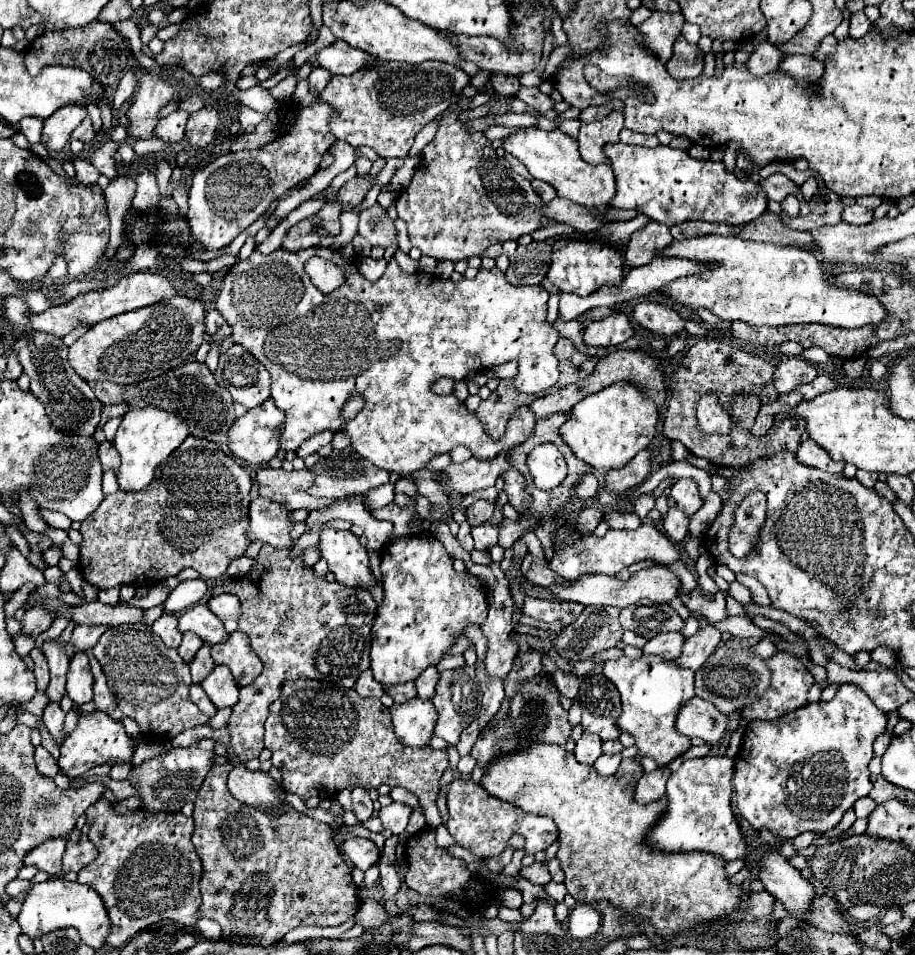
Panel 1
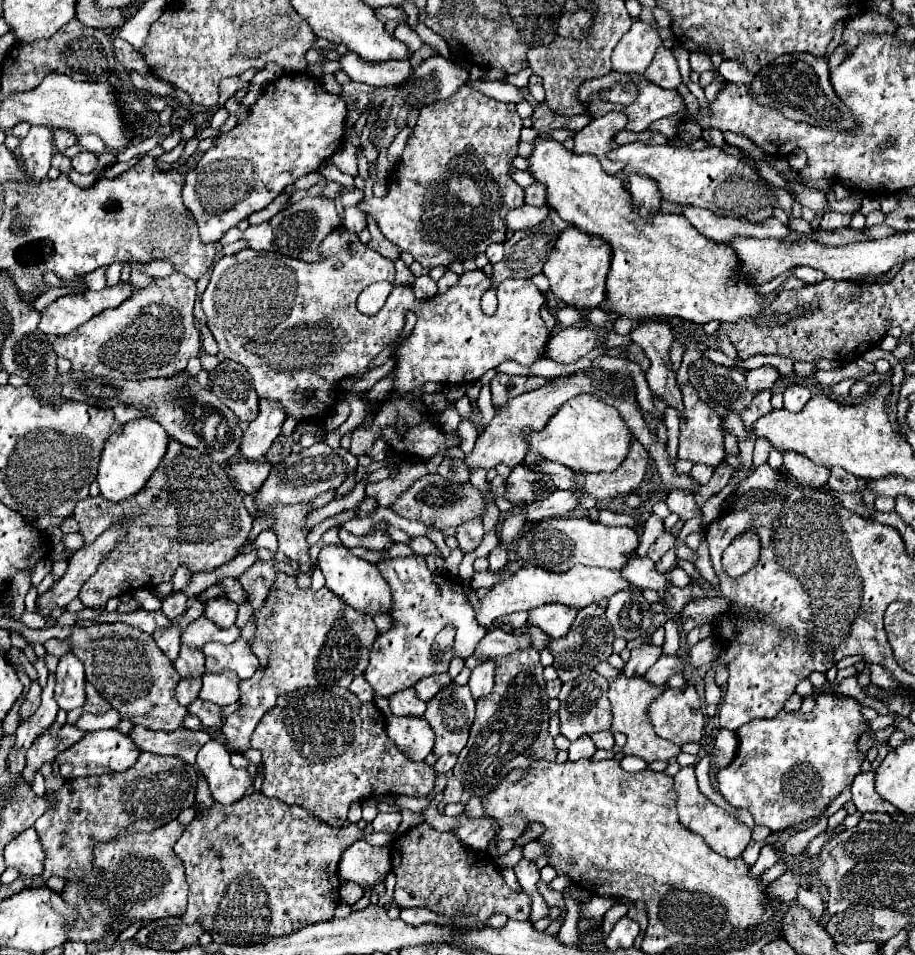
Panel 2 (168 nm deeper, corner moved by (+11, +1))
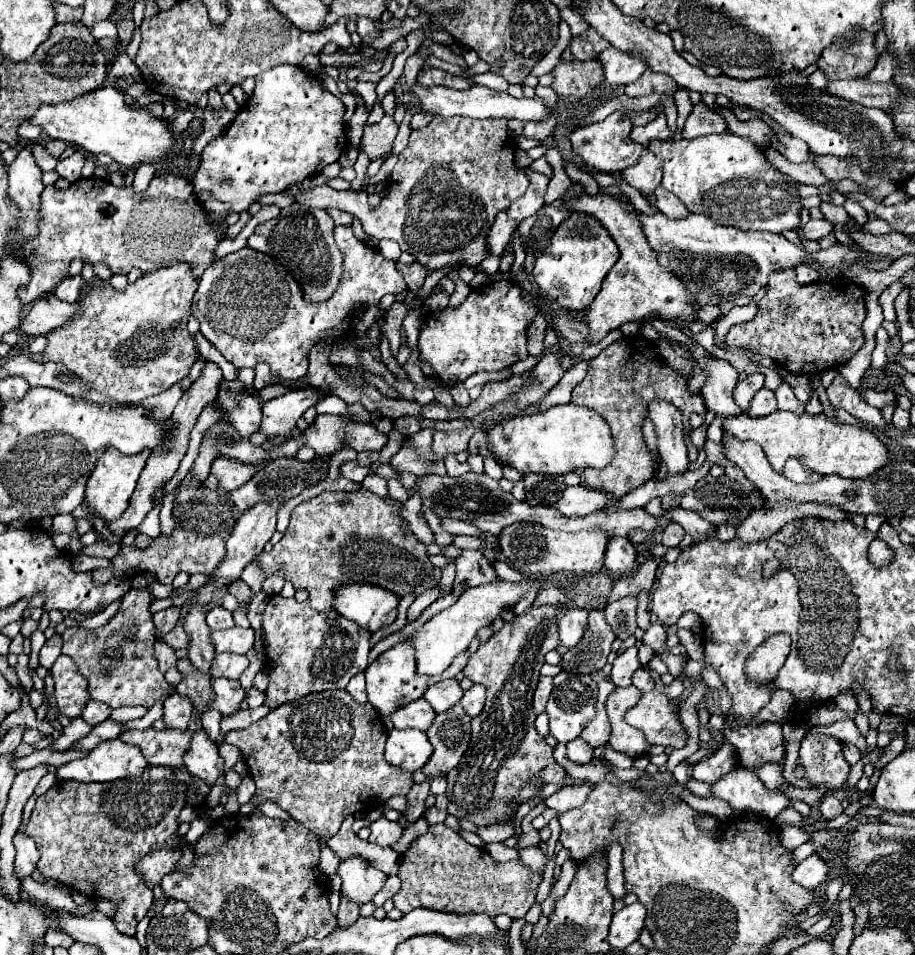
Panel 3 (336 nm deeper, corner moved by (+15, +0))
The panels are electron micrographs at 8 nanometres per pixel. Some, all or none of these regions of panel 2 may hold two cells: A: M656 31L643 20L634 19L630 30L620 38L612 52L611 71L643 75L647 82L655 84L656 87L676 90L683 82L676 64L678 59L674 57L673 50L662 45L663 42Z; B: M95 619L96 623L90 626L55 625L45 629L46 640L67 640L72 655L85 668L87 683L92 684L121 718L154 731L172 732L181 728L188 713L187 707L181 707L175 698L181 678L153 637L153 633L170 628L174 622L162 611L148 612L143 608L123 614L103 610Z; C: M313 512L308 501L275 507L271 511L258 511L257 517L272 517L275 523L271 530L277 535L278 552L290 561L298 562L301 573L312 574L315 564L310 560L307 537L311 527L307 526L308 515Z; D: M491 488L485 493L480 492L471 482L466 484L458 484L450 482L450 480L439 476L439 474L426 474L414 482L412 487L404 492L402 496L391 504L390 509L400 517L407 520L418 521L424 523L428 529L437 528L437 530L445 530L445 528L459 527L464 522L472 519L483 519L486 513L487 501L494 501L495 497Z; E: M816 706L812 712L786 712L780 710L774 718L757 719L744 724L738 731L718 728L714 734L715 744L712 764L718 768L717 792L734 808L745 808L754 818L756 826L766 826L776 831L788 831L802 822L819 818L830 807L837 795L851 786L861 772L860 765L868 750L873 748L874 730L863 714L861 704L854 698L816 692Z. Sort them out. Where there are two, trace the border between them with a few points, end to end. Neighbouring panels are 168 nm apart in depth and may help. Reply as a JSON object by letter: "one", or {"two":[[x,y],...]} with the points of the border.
{"A":{"two":[[661,45],[655,50],[651,62],[643,74]]},"B":{"two":[[96,623],[122,620],[152,635]]},"C":"one","D":"one","E":{"two":[[736,731],[735,735],[738,742],[736,753],[729,764],[718,770]]}}

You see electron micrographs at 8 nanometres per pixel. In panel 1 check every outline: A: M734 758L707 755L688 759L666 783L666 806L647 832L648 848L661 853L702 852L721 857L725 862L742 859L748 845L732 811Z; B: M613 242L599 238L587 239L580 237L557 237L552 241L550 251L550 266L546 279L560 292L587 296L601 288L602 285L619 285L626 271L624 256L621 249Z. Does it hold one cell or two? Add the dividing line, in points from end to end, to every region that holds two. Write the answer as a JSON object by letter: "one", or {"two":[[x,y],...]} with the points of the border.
{"A":"one","B":"one"}

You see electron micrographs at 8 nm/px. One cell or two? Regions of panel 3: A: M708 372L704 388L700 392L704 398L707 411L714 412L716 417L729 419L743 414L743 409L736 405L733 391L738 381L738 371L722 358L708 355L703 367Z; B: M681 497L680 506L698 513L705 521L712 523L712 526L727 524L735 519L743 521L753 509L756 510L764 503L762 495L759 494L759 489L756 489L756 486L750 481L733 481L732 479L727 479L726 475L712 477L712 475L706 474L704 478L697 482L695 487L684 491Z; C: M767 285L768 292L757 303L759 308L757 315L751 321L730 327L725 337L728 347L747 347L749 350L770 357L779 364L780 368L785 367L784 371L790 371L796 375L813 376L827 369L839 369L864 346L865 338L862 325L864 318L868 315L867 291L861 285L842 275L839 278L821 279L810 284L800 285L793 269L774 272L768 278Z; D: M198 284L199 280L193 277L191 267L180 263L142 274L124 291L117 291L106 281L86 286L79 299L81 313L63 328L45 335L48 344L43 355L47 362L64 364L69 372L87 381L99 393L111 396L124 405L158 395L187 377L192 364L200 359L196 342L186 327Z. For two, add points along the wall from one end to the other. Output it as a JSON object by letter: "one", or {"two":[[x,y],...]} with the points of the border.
{"A":"one","B":"one","C":"one","D":"one"}

